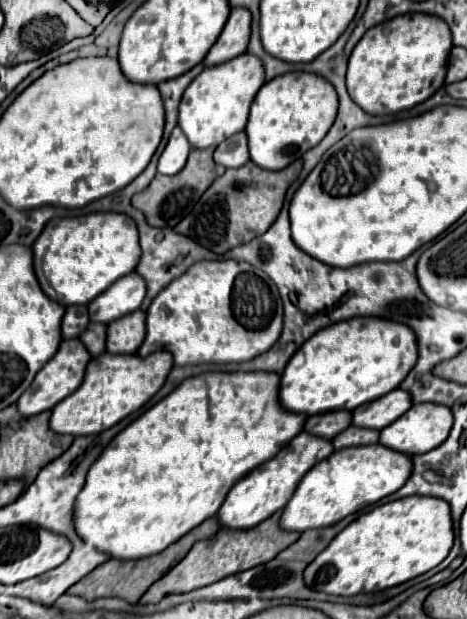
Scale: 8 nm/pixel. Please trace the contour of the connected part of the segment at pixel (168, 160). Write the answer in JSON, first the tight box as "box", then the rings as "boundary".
{"box":[157,127,191,175],"boundary":[[[175,127],[171,137],[169,137],[169,143],[167,143],[165,151],[159,157],[157,171],[163,173],[163,175],[179,173],[187,163],[189,151],[191,151],[191,147],[189,147],[189,141],[185,139],[185,133],[181,131],[181,127]]]}

